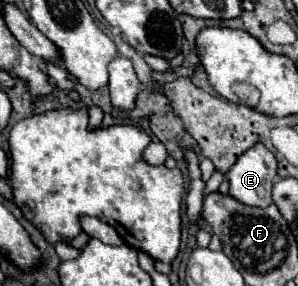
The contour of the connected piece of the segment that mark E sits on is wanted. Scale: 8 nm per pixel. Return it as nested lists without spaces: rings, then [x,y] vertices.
[[[255,144],[229,168],[229,194],[241,204],[267,208],[271,204],[271,186],[275,178],[275,156],[263,144]]]

